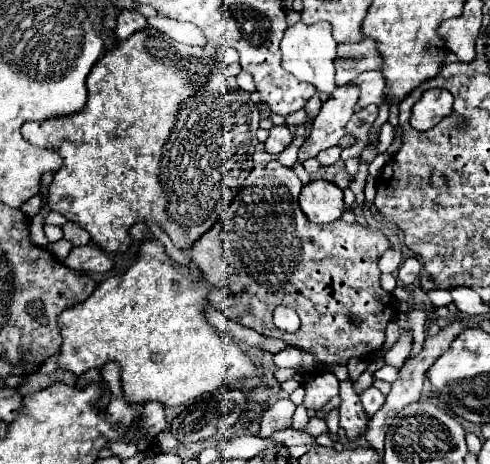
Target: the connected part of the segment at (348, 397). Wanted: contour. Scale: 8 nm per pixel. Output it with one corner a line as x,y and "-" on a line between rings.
350,380
340,382
340,426
346,430
348,440
356,440
368,430
368,416
360,404
358,394
354,392
354,386

